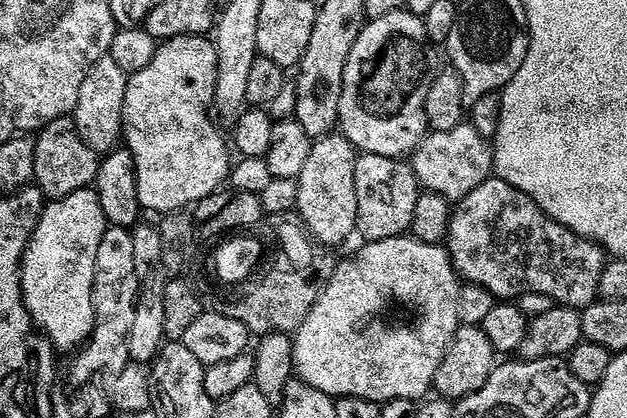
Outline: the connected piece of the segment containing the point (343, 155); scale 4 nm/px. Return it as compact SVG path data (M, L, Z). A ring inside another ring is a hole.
M332 131L323 137L314 138L311 150L295 178L297 199L294 212L304 229L320 245L336 247L350 233L356 232L357 193L353 191L353 167L357 150L342 132ZM299 213L299 214L298 214Z

